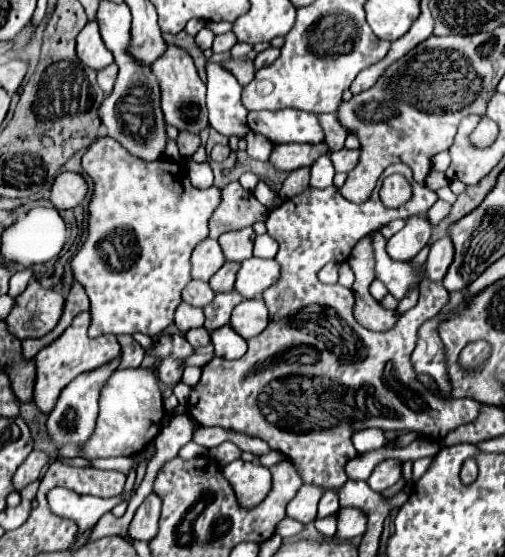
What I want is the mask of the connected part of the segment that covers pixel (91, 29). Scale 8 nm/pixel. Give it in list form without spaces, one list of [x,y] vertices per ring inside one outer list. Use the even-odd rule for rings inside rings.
[[[88,22],[82,32],[78,34],[78,44],[76,44],[76,54],[80,56],[82,64],[88,64],[92,70],[100,70],[106,68],[108,64],[114,62],[112,54],[108,52],[108,48],[102,42],[102,36],[98,32],[98,24],[96,22]]]

